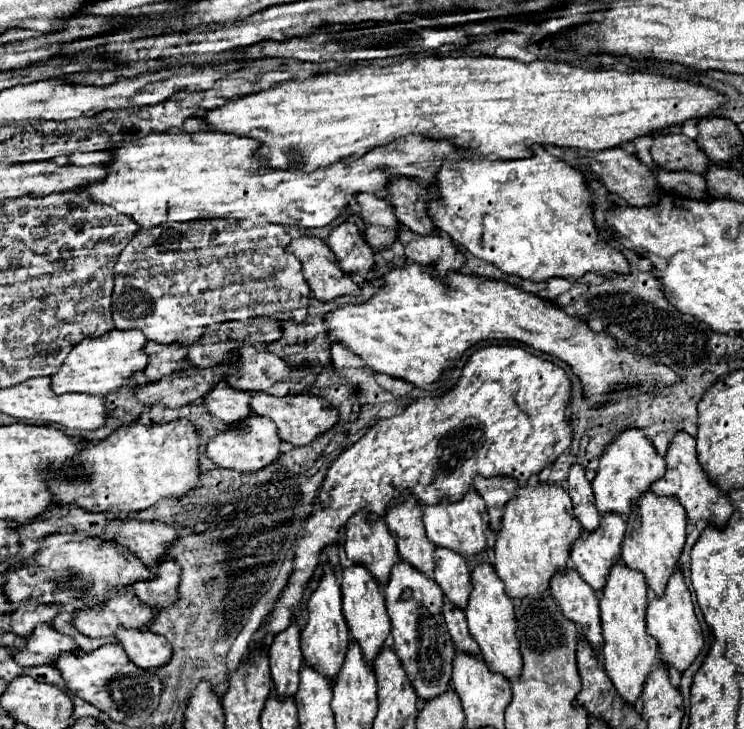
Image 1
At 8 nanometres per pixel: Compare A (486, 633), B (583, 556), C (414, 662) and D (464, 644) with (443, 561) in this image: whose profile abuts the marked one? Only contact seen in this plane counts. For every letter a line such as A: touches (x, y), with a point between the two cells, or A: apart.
A: touches (470, 592)
B: apart
C: touches (439, 587)
D: touches (454, 606)

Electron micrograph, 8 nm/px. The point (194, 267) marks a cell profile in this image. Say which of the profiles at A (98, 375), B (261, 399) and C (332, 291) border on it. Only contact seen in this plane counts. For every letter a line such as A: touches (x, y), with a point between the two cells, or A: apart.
A: touches (136, 329)
B: apart
C: touches (299, 263)

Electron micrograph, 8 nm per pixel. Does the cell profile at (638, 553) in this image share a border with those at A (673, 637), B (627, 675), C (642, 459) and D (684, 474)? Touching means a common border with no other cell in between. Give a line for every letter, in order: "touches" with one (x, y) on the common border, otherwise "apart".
A: touches (666, 586)
B: touches (639, 572)
C: touches (637, 502)
D: touches (674, 499)

